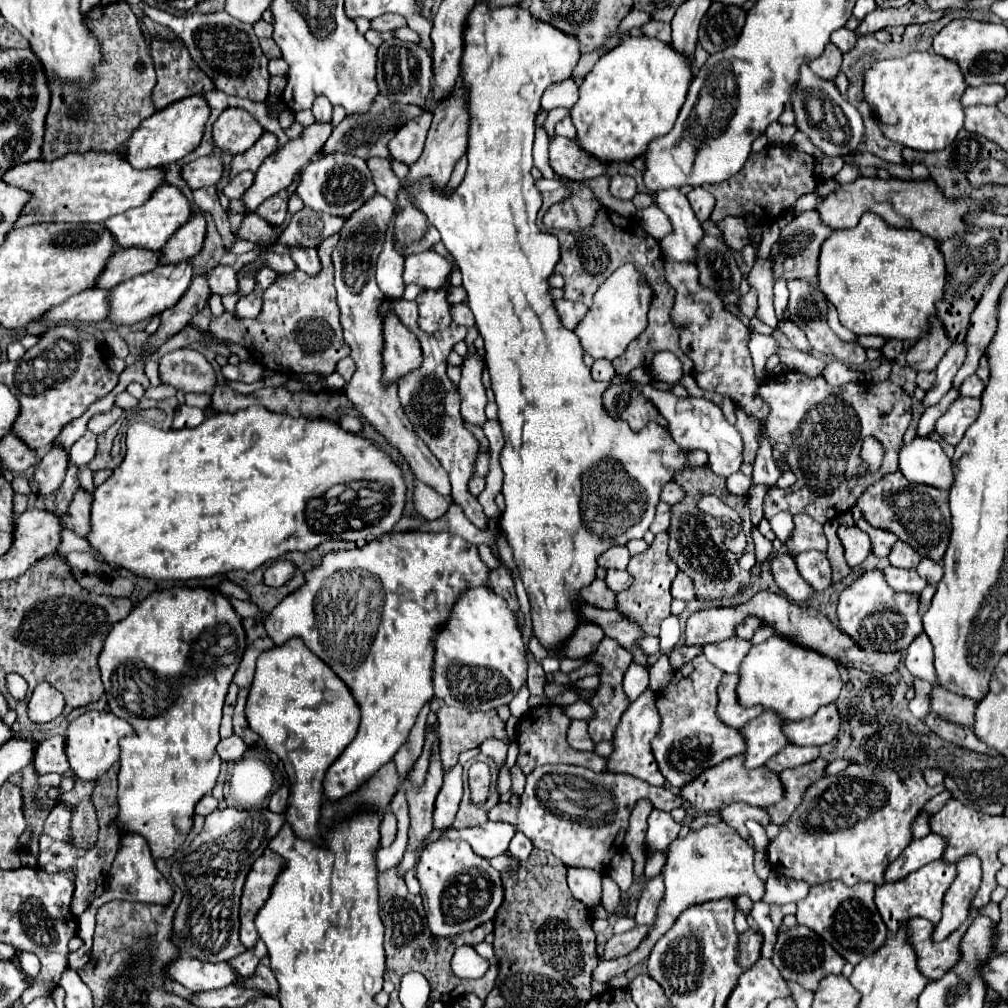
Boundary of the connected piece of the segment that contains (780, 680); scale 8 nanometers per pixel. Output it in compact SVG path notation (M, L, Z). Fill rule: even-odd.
M771 635L767 641L753 645L739 667L737 699L743 707L763 705L783 721L801 721L813 715L819 707L833 703L841 691L837 663L831 657L795 647L791 641Z

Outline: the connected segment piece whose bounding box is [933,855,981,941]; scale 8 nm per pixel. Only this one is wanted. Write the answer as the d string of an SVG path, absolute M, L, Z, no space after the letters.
M967 855L957 863L957 875L943 899L943 917L933 931L933 941L943 941L969 915L969 903L981 883L981 861Z

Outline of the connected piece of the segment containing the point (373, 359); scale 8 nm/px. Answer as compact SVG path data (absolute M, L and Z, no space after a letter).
M373 195L369 203L359 207L353 215L345 219L345 225L339 233L339 243L333 251L333 267L335 267L335 289L337 303L341 309L341 327L345 333L345 341L351 345L351 357L357 365L357 371L349 385L345 387L347 397L353 401L355 409L373 425L377 433L381 433L409 463L415 477L427 485L431 485L441 495L451 495L451 483L437 461L437 457L429 451L425 441L413 431L407 415L401 411L401 403L397 397L397 385L383 387L383 365L381 365L381 317L379 307L385 299L383 291L375 281L375 265L377 257L383 251L385 231L389 229L391 217L395 213L393 203L383 195Z

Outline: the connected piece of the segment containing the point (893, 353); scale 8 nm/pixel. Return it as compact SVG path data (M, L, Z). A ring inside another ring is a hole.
M889 339L881 349L883 349L883 355L887 359L897 359L897 355L903 351L903 341L901 339Z

